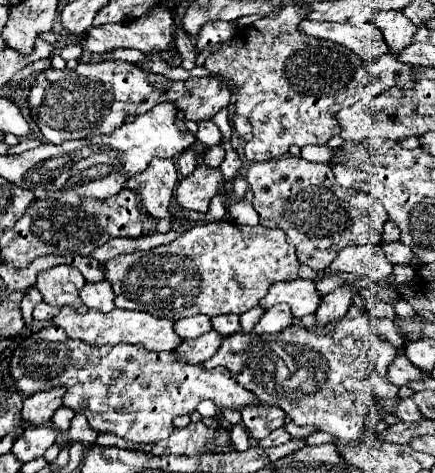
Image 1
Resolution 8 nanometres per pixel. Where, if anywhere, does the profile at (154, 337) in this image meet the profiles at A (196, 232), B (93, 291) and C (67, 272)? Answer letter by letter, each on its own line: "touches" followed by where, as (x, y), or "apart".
A: touches (146, 311)
B: touches (101, 310)
C: touches (75, 309)

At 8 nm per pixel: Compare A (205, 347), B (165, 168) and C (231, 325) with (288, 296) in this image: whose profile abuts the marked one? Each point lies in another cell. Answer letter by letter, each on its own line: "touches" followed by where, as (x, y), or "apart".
A: apart
B: apart
C: apart

